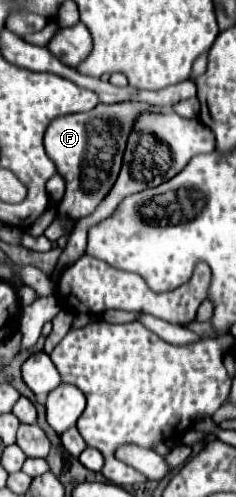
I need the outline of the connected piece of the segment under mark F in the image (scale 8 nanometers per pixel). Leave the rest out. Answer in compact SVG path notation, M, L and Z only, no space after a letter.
M124 101L116 105L100 103L88 113L60 115L48 125L44 133L44 149L52 159L52 163L56 165L56 171L66 181L66 195L58 207L60 215L82 219L88 217L98 207L98 203L106 197L108 189L114 185L120 173L126 139L132 133L136 119L142 113L156 113L156 111L158 107L138 101Z

